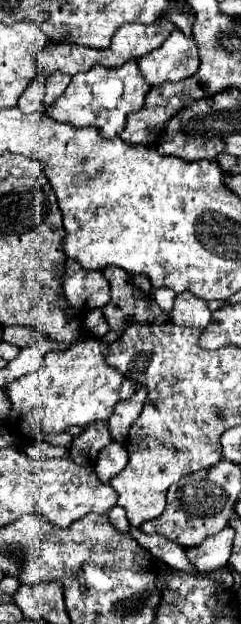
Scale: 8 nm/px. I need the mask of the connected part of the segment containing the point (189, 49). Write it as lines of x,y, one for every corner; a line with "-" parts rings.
172,30
160,48
156,48
152,54
146,54
144,58
138,58
136,62
150,86
186,80
200,68
194,40
180,34
180,30

